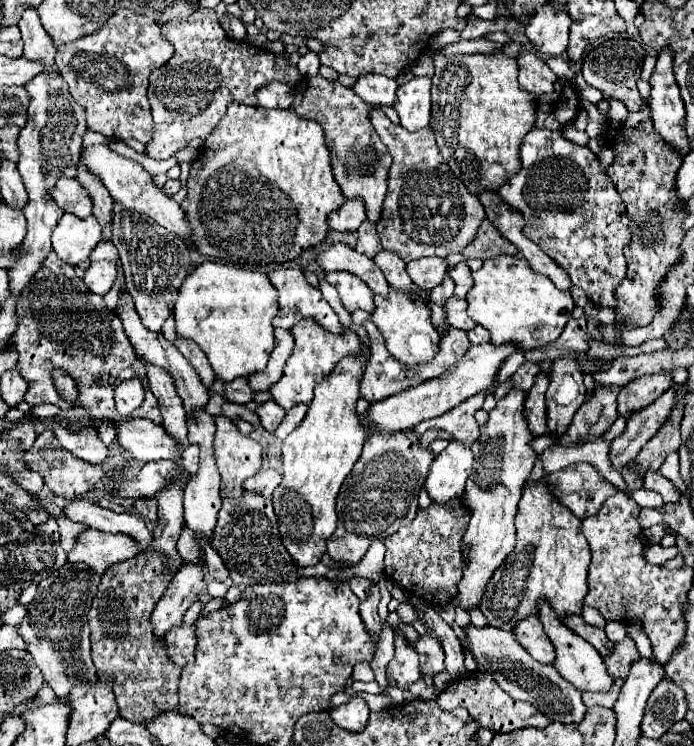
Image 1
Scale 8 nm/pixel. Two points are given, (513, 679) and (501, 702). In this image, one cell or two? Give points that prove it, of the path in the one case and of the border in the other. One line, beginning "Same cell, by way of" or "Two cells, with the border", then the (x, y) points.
Two cells, with the border (479, 669), (489, 671), (497, 685), (513, 699), (531, 702), (540, 712), (547, 715), (552, 722)

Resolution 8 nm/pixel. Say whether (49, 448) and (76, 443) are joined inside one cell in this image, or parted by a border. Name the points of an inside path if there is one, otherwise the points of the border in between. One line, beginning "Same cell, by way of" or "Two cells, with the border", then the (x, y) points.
Two cells, with the border (53, 430), (55, 437), (59, 440), (60, 446), (64, 447), (64, 450), (70, 451), (76, 458), (83, 459), (84, 462), (94, 465)

